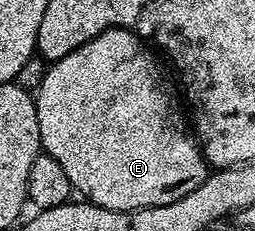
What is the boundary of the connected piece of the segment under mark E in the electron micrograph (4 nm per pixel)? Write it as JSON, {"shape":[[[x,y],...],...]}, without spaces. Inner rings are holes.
{"shape":[[[110,27],[97,37],[85,41],[85,45],[73,49],[73,53],[54,60],[44,70],[37,84],[37,90],[34,92],[37,125],[41,129],[42,150],[49,157],[53,157],[53,161],[57,161],[57,165],[61,165],[61,169],[65,169],[65,177],[69,177],[72,188],[78,194],[80,191],[83,194],[80,196],[86,202],[95,203],[98,207],[114,211],[136,211],[146,207],[169,205],[169,201],[177,201],[181,197],[185,197],[185,193],[193,193],[193,189],[197,189],[197,185],[201,185],[201,181],[205,181],[209,174],[208,161],[203,156],[203,150],[199,148],[184,112],[183,115],[179,112],[179,103],[175,100],[175,95],[171,92],[166,77],[163,76],[163,67],[155,60],[154,53],[156,54],[144,40],[140,39],[135,32],[130,31],[128,27]]]}

